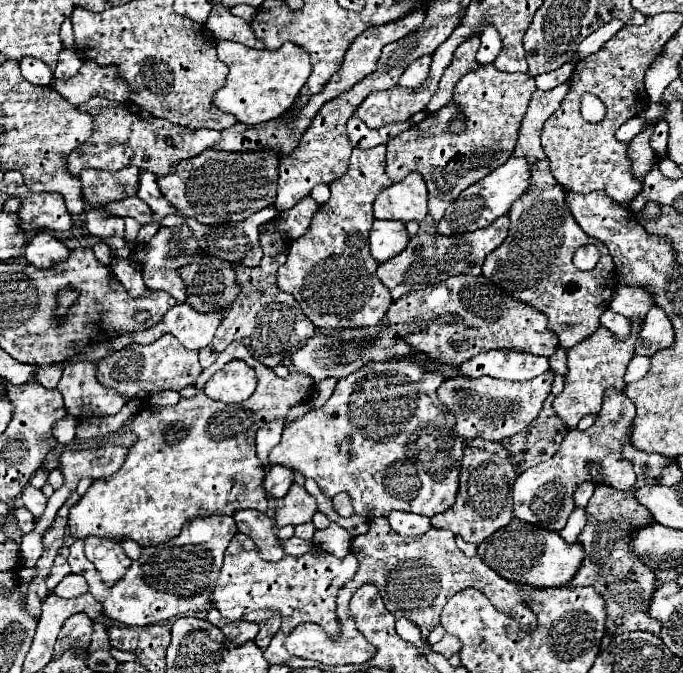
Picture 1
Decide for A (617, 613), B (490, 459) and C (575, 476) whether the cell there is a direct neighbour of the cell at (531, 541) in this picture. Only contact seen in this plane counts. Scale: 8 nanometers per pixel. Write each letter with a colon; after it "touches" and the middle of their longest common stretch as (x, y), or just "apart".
A: touches (581, 562)
B: touches (492, 534)
C: touches (544, 527)

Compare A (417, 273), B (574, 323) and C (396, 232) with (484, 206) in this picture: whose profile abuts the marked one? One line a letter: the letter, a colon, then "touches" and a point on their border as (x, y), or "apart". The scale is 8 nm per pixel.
A: touches (470, 230)
B: touches (530, 177)
C: apart

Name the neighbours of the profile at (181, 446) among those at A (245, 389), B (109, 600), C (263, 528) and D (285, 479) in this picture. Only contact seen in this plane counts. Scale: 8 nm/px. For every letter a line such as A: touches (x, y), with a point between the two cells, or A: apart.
A: touches (231, 402)
B: touches (184, 524)
C: touches (249, 508)
D: touches (263, 486)

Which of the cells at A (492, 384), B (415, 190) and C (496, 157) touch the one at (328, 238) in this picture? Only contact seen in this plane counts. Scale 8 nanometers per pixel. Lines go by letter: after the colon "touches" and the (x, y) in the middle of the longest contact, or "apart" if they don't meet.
A: apart
B: touches (376, 197)
C: touches (385, 165)

